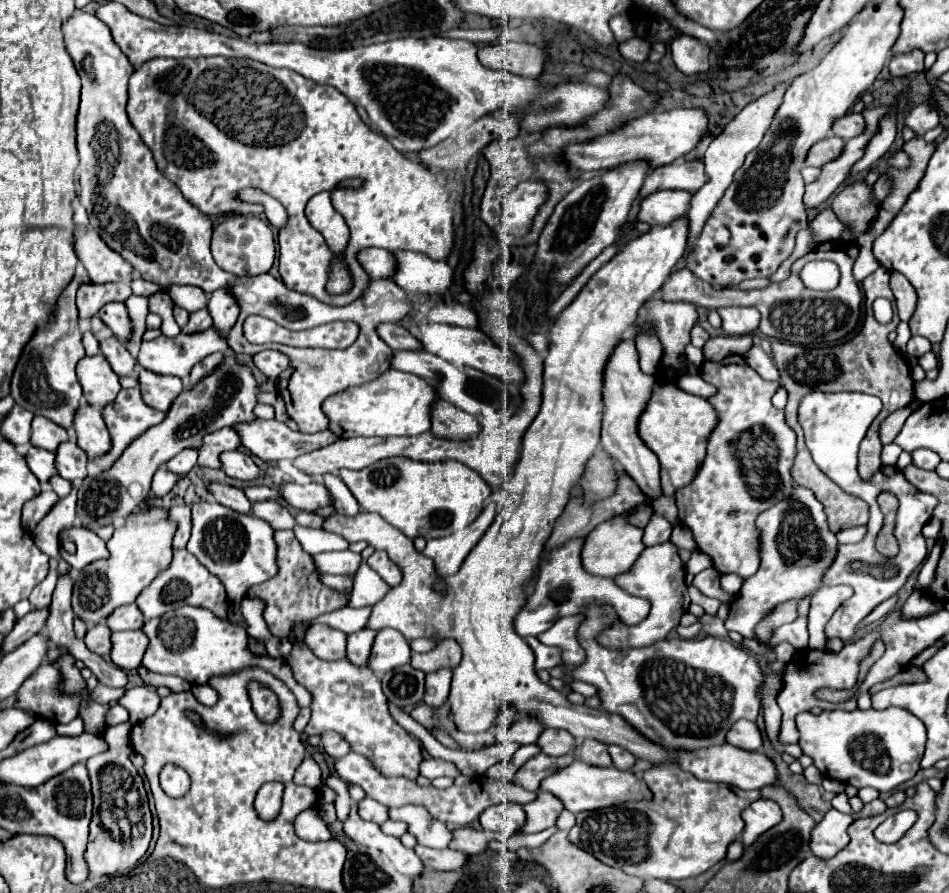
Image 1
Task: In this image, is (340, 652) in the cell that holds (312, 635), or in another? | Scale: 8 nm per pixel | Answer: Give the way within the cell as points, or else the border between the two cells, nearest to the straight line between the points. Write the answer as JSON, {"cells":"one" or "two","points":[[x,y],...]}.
{"cells":"one","points":[[327,636]]}

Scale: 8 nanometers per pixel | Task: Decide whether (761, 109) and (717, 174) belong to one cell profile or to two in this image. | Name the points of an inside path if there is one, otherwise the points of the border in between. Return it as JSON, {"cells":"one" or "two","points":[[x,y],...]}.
{"cells":"one","points":[[741,142]]}

